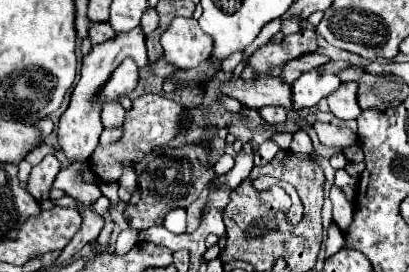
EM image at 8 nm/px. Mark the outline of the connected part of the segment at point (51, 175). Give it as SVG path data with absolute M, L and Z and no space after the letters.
M53 154L45 156L37 166L33 166L27 190L37 200L47 200L49 198L49 188L51 188L53 180L55 180L57 172L59 172L59 168L55 168L55 156Z

